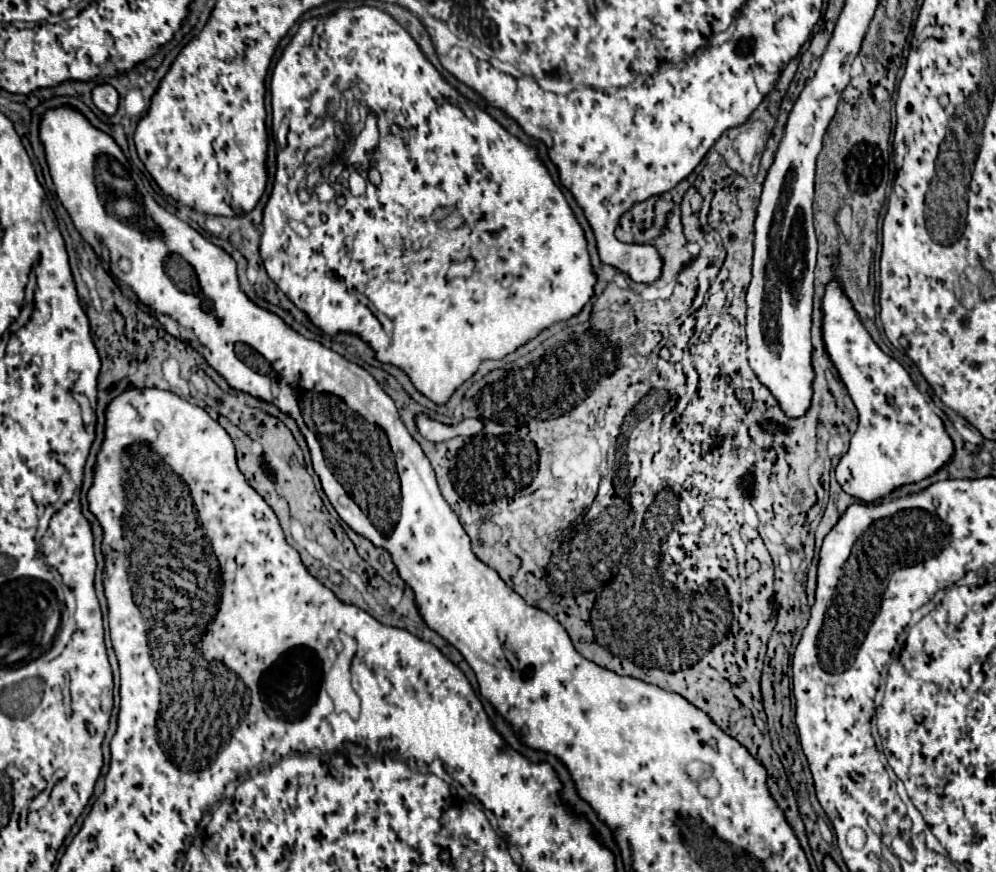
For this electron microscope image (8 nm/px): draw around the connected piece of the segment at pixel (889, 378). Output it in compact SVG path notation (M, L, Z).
M830 282L826 286L826 296L824 296L824 342L826 350L836 364L840 378L844 380L848 394L852 396L858 414L860 414L860 424L854 436L850 438L850 448L842 456L842 460L836 466L836 480L842 486L842 490L866 504L878 502L892 494L896 488L902 488L906 484L920 482L924 478L934 476L942 466L952 462L954 458L954 444L948 432L944 430L944 422L932 412L908 372L890 356L886 356L870 338L866 328L860 324L860 318L856 316L854 308L850 306L850 300L840 292L838 282Z

